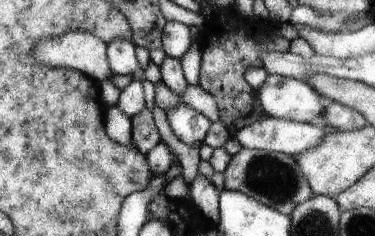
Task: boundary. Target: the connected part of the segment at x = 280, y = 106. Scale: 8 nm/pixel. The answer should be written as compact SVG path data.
M269 74L255 94L268 116L308 123L322 116L333 100L316 92L306 81Z

